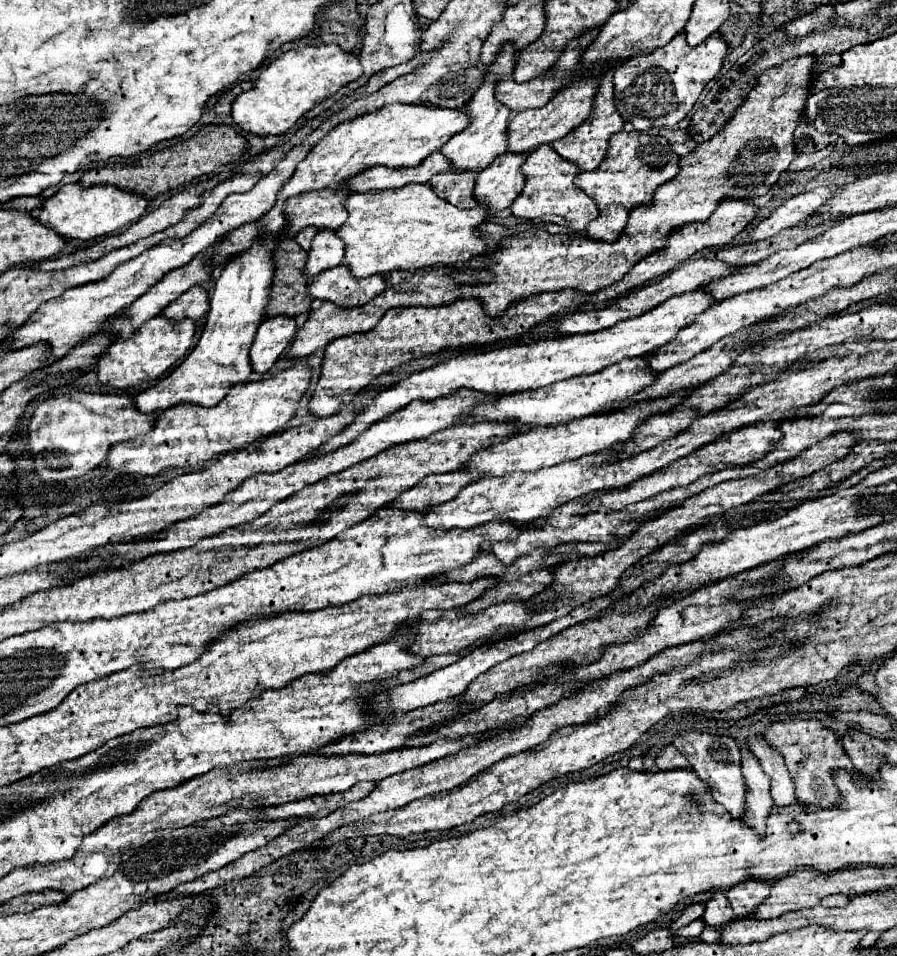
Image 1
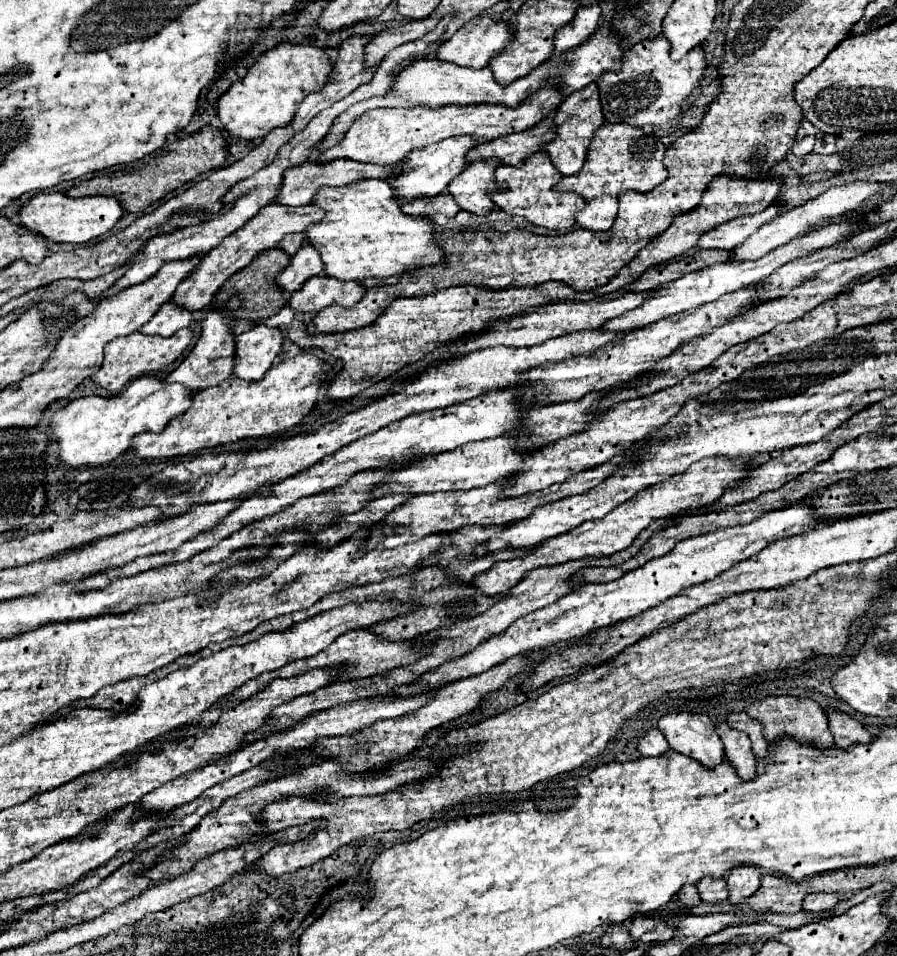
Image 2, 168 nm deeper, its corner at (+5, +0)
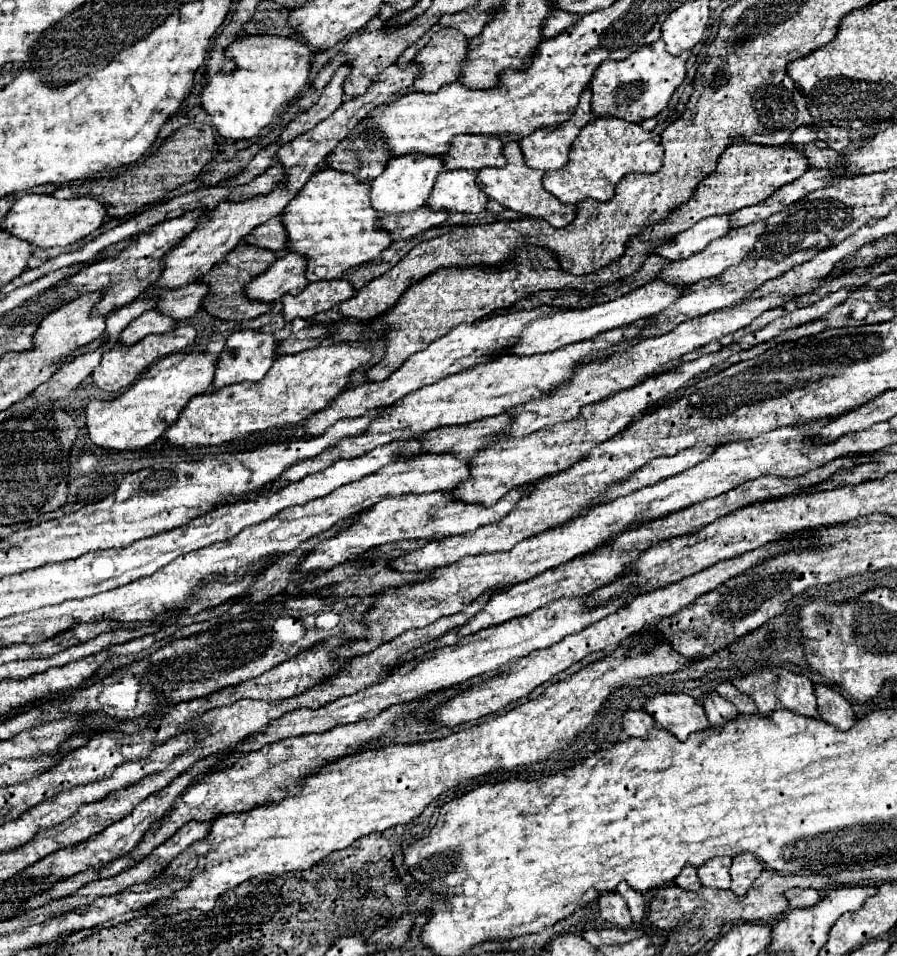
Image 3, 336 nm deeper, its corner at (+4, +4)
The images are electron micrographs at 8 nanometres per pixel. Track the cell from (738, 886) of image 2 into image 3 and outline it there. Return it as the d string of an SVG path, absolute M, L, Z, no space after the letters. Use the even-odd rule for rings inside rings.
M741 853L737 857L733 857L729 875L731 875L731 891L737 895L745 895L749 885L753 885L753 881L759 877L759 873L763 871L761 863L757 861L755 855L751 853Z

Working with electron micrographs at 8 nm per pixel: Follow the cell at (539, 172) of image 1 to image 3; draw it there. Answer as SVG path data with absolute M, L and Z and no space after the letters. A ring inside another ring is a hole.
M509 141L507 145L503 145L501 153L507 159L507 163L503 167L485 167L485 169L481 169L477 173L477 183L487 193L487 197L495 199L505 209L517 211L521 215L527 215L527 217L543 217L553 227L565 227L565 225L569 225L573 221L573 217L575 217L575 207L557 201L557 197L553 197L549 191L543 189L543 185L541 185L543 173L537 171L537 169L529 169L523 163L523 153L521 153L519 145L515 141Z

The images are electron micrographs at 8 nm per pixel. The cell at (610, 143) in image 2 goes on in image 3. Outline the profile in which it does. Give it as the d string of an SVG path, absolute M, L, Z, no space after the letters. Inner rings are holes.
M599 117L587 123L575 137L569 153L569 163L557 171L545 171L543 187L559 201L577 205L585 199L609 201L615 193L615 185L625 173L643 171L655 173L663 163L661 137L653 131L645 131L637 123L621 121L615 117Z

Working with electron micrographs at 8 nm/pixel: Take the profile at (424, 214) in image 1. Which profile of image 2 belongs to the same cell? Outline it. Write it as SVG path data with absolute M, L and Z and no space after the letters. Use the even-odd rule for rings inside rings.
M368 179L344 189L322 187L316 205L326 211L324 221L308 229L306 239L320 251L326 275L340 281L402 275L428 265L440 265L444 251L434 241L436 229L428 217L402 213L402 203L388 181Z

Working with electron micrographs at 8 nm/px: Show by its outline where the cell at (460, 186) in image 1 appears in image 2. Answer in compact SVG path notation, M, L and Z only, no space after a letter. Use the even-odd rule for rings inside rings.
M434 195L434 197L418 197L410 203L404 203L404 213L430 213L432 221L436 221L436 227L442 229L448 219L452 219L460 207L454 201L452 195Z

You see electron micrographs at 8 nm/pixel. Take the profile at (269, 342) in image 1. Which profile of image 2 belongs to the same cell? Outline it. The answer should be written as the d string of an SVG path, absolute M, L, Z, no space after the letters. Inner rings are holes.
M256 325L236 337L234 375L246 381L260 381L282 353L284 337L280 329Z

